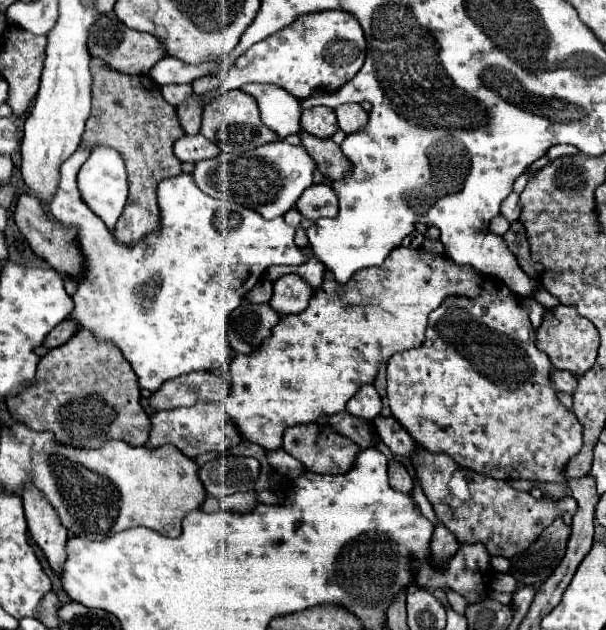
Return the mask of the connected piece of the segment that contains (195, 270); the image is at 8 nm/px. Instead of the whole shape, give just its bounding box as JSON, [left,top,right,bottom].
[49,149,307,391]

